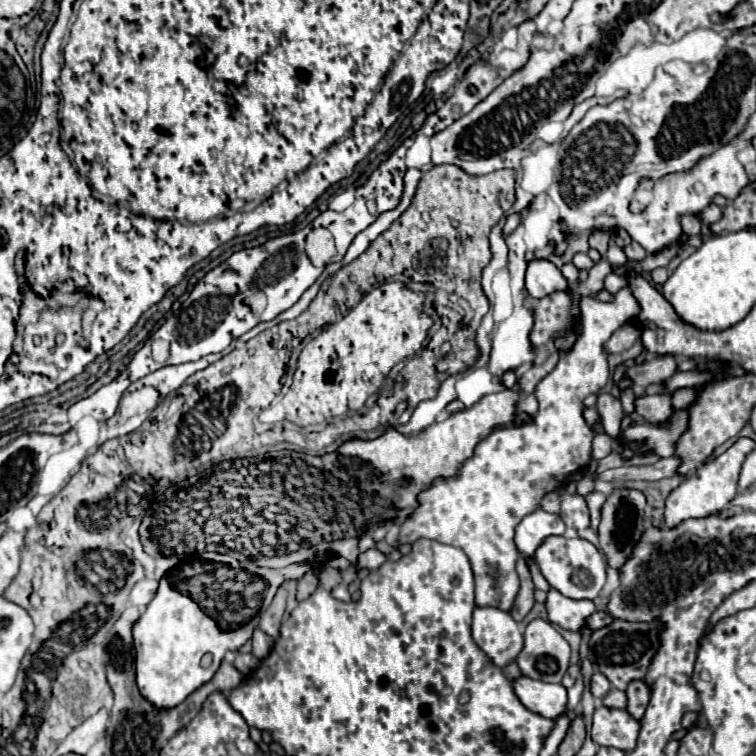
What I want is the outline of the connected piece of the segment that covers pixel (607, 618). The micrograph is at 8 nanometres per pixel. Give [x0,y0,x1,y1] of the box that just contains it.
[587,611,615,629]

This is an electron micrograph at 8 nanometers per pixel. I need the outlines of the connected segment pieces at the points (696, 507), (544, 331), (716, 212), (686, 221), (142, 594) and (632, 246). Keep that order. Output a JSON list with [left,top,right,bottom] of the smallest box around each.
[[665,439,755,529],[531,291,571,347],[701,203,721,225],[681,215,701,235],[129,579,159,609],[623,241,647,261]]

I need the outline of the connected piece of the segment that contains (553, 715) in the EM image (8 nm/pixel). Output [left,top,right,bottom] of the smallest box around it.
[513,677,567,719]

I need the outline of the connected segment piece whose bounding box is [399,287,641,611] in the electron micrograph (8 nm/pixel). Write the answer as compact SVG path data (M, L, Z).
M625 287L615 295L615 301L603 303L593 297L581 299L581 327L575 345L569 353L561 353L561 359L557 367L541 379L541 383L535 389L539 411L533 417L533 423L525 423L519 427L507 427L507 429L495 429L489 437L485 437L471 459L465 461L463 469L459 471L459 477L451 477L451 481L435 481L431 489L423 491L419 495L419 509L401 525L399 543L415 543L417 539L435 539L439 543L447 543L453 547L463 549L463 553L469 557L469 563L475 573L475 603L477 607L497 607L503 611L511 611L515 605L515 597L519 593L519 577L515 573L515 561L519 557L519 551L513 543L513 531L519 521L539 509L539 501L549 491L555 491L561 481L567 479L567 475L575 473L577 469L585 469L591 461L591 441L593 431L587 425L583 411L583 399L591 393L599 393L607 379L609 379L609 365L607 365L607 353L605 343L609 337L627 321L635 321L641 313L639 301L633 297L631 289Z

